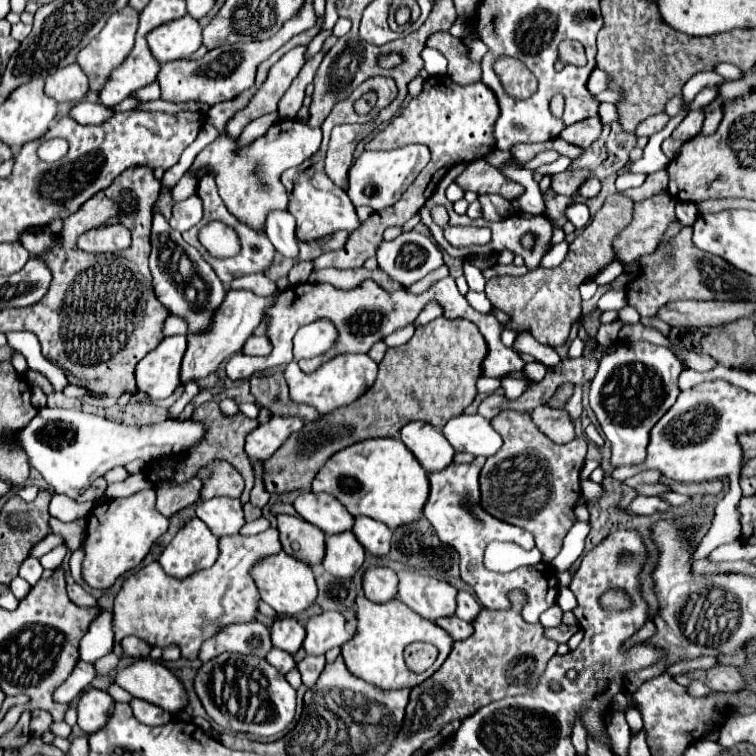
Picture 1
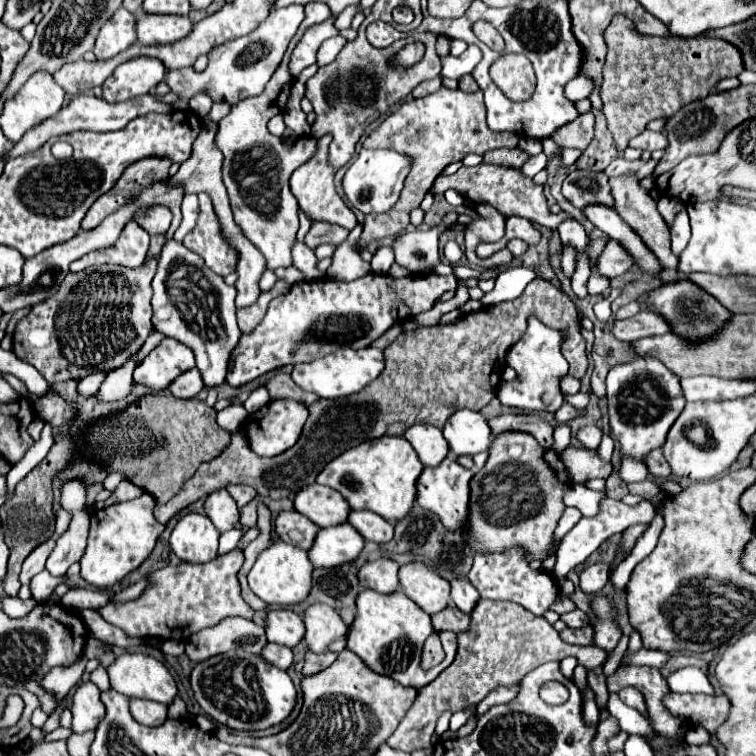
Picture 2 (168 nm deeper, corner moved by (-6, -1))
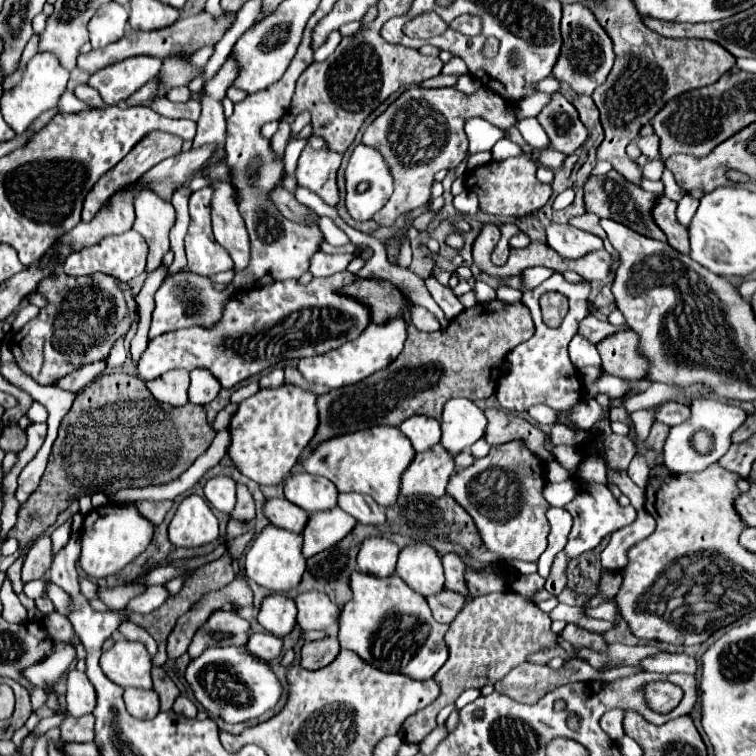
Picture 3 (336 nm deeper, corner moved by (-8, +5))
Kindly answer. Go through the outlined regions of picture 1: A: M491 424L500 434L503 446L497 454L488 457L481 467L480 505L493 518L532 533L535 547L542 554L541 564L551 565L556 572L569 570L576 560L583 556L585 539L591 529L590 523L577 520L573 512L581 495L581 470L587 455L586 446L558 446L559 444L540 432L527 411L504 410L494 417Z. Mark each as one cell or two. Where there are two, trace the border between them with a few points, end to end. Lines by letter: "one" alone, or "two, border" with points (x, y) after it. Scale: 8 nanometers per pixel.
A: two, border (577, 520), (565, 534), (562, 545), (551, 560), (551, 564)

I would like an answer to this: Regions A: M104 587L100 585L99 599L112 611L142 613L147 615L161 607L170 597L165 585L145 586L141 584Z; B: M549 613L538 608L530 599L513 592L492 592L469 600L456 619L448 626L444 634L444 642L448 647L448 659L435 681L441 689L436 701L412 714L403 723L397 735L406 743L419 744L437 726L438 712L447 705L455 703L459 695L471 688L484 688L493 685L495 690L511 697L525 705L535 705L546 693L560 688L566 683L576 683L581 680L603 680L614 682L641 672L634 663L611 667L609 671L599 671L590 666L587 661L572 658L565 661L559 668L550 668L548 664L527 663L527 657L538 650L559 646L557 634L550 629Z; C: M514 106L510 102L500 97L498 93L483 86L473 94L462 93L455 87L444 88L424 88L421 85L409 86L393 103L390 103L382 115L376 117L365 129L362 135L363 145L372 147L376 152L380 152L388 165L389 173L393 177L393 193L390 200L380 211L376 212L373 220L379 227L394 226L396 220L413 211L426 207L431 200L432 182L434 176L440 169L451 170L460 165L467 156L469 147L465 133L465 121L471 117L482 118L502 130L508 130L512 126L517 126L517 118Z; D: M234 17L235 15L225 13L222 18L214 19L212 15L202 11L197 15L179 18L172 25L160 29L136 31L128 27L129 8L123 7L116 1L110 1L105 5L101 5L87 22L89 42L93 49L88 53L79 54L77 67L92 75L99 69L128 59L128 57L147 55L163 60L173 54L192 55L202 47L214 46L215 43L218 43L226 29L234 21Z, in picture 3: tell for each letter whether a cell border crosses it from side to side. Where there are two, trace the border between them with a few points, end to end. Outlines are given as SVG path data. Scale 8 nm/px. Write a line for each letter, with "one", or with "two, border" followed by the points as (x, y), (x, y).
A: two, border (146, 586), (142, 592), (127, 603), (124, 610)
B: two, border (526, 662), (524, 661), (511, 668), (493, 686)
C: one
D: two, border (128, 27), (119, 39), (100, 48), (93, 49)

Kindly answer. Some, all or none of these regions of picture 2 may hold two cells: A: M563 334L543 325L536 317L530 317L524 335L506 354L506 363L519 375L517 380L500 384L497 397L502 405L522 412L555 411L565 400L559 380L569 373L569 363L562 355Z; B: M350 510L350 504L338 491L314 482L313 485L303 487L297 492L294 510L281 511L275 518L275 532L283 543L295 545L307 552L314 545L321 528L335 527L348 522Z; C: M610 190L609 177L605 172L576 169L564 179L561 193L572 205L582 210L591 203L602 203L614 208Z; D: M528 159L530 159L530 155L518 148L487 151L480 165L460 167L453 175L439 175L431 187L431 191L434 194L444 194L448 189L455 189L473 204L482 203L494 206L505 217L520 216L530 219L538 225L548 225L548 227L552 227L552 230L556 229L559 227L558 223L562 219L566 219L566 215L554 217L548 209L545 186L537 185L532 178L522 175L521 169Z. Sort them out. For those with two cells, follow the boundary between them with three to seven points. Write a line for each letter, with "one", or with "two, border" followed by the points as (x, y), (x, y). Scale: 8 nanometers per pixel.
A: one
B: two, border (294, 510), (309, 518), (320, 528)
C: one
D: two, border (483, 162), (518, 168), (520, 170)

